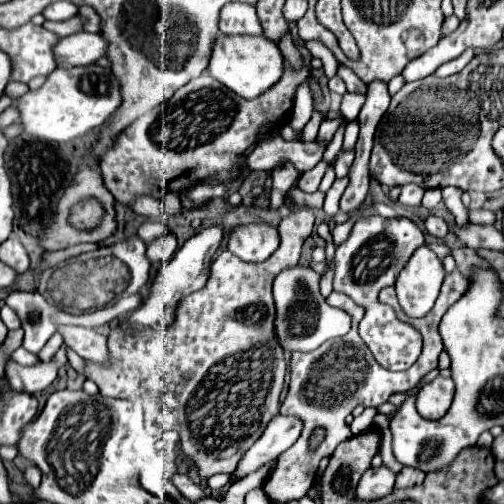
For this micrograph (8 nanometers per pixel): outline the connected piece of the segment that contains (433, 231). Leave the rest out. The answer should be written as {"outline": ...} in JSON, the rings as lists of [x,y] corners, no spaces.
{"outline":[[[429,216],[429,218],[425,220],[425,228],[427,228],[427,232],[429,232],[431,236],[435,236],[435,238],[445,238],[447,232],[449,232],[445,220],[443,220],[443,218],[437,218],[437,216]]]}

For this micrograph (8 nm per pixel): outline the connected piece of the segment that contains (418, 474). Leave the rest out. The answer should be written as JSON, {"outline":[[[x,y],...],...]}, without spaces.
{"outline":[[[401,468],[401,472],[396,475],[395,488],[397,490],[403,490],[403,488],[413,488],[423,483],[426,473],[423,470],[417,470],[417,468]]]}

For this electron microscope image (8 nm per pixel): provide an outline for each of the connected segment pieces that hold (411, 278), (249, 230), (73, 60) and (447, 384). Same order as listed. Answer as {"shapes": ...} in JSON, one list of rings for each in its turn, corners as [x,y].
{"shapes":[[[[421,246],[407,262],[405,270],[401,270],[395,284],[403,312],[411,318],[425,316],[439,296],[443,278],[445,270],[441,260],[429,246]]],[[[269,224],[235,226],[227,238],[227,250],[245,262],[265,262],[279,248],[279,234]]],[[[79,32],[67,38],[61,38],[53,52],[57,54],[57,64],[87,66],[87,64],[95,64],[97,60],[105,58],[107,46],[109,44],[103,38],[103,34]]],[[[437,376],[433,382],[425,384],[417,394],[417,412],[427,420],[439,420],[451,406],[453,400],[453,380]]]]}

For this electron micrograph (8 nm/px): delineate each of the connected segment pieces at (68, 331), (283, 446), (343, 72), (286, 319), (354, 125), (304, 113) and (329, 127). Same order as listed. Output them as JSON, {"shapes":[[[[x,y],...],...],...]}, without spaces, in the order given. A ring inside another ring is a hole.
{"shapes":[[[[61,326],[59,332],[65,338],[65,344],[75,350],[81,358],[97,364],[97,366],[109,366],[109,350],[107,350],[107,336],[99,334],[93,328],[81,328],[81,326]]],[[[281,414],[275,416],[267,424],[261,438],[241,456],[235,472],[231,474],[233,480],[241,480],[247,474],[279,458],[281,452],[285,452],[289,446],[293,446],[293,442],[297,442],[299,434],[301,434],[301,420],[281,416]]],[[[339,66],[337,76],[343,78],[343,82],[345,82],[345,86],[347,86],[347,92],[351,92],[351,94],[365,94],[365,84],[363,84],[349,68]]],[[[297,264],[297,266],[285,268],[273,282],[273,298],[275,298],[275,308],[277,308],[275,334],[277,334],[277,340],[285,352],[311,352],[311,350],[319,348],[325,340],[343,336],[351,330],[351,316],[345,310],[339,310],[339,308],[333,308],[327,304],[327,300],[319,292],[319,280],[321,280],[321,274],[317,274],[309,264],[305,264],[305,266]],[[305,328],[309,330],[307,336],[301,334]]],[[[353,120],[353,122],[349,122],[349,124],[347,124],[343,150],[353,150],[353,148],[355,148],[355,142],[357,142],[357,136],[359,136],[359,122],[357,122],[357,120]]],[[[303,82],[297,88],[295,104],[293,104],[293,110],[291,110],[291,116],[289,116],[289,126],[295,132],[301,132],[305,128],[305,124],[309,122],[311,112],[313,112],[313,98],[311,98],[311,88],[309,86],[311,86],[311,82]]],[[[339,116],[339,118],[335,118],[335,120],[323,120],[323,124],[321,124],[321,128],[319,128],[317,140],[321,140],[321,142],[331,142],[331,138],[333,138],[333,134],[335,134],[335,130],[337,130],[337,126],[339,126],[341,120],[343,120],[343,116]]]]}

